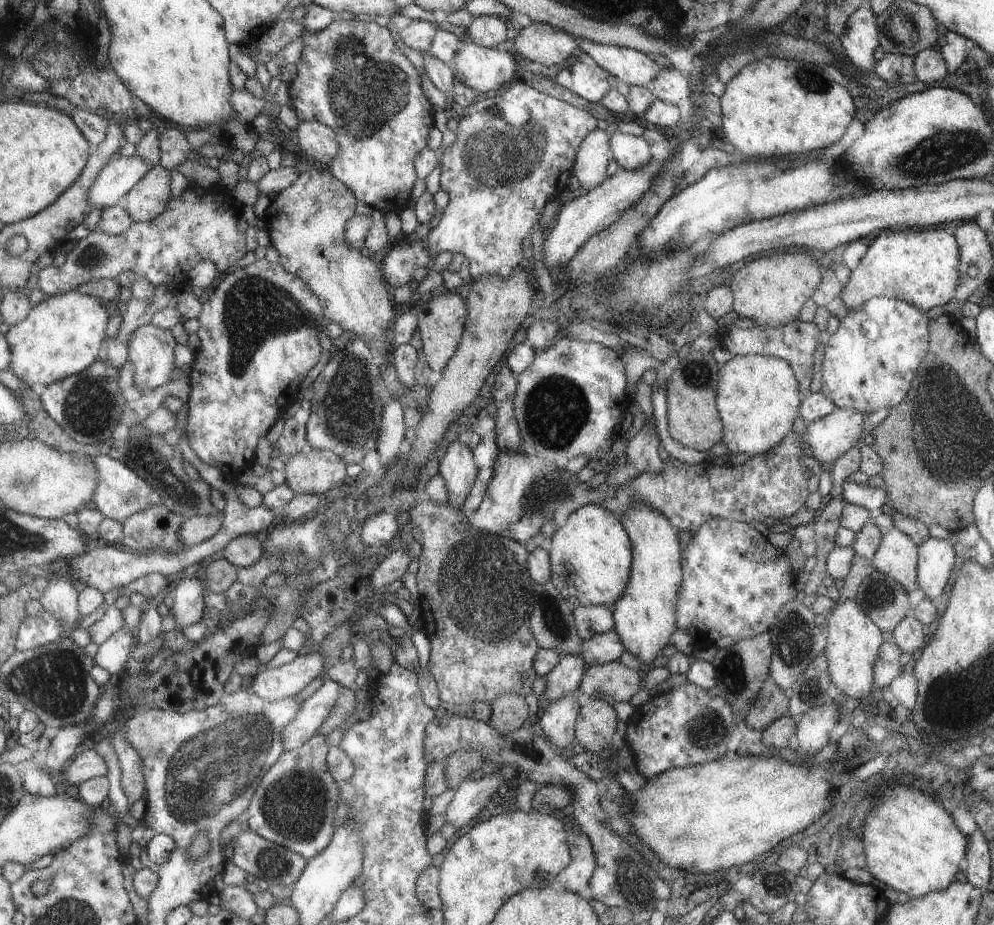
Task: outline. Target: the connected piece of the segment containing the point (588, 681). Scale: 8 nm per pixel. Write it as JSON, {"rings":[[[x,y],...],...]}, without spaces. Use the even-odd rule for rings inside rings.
{"rings":[[[619,660],[592,665],[582,678],[579,693],[602,696],[614,703],[630,701],[640,687],[639,669],[628,668]]]}

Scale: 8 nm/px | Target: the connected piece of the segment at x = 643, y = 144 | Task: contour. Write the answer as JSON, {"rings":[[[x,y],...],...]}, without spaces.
{"rings":[[[615,132],[609,144],[613,160],[624,170],[638,170],[653,159],[650,154],[650,144],[641,136]]]}

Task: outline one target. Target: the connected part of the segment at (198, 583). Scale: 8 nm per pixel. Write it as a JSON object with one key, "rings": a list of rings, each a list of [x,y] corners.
{"rings":[[[200,578],[184,579],[172,593],[175,599],[173,607],[174,618],[178,626],[178,632],[184,632],[188,628],[202,622],[204,610],[206,610],[206,596],[208,591]]]}

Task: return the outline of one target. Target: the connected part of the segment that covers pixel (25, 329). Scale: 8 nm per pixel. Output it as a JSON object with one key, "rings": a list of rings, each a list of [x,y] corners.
{"rings":[[[80,289],[49,296],[48,300],[33,308],[33,313],[30,314],[29,318],[26,318],[25,322],[12,327],[7,333],[10,346],[12,346],[12,366],[10,369],[13,369],[24,382],[30,382],[30,386],[42,385],[44,388],[85,373],[103,356],[103,348],[108,340],[108,322],[110,322],[112,314],[102,303],[104,303],[102,298],[92,296],[92,294],[84,294]]]}

